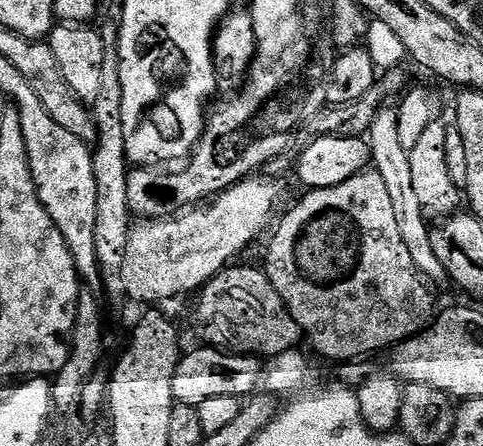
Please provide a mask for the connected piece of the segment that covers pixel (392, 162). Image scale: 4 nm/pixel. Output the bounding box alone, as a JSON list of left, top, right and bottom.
[367,104,446,279]

